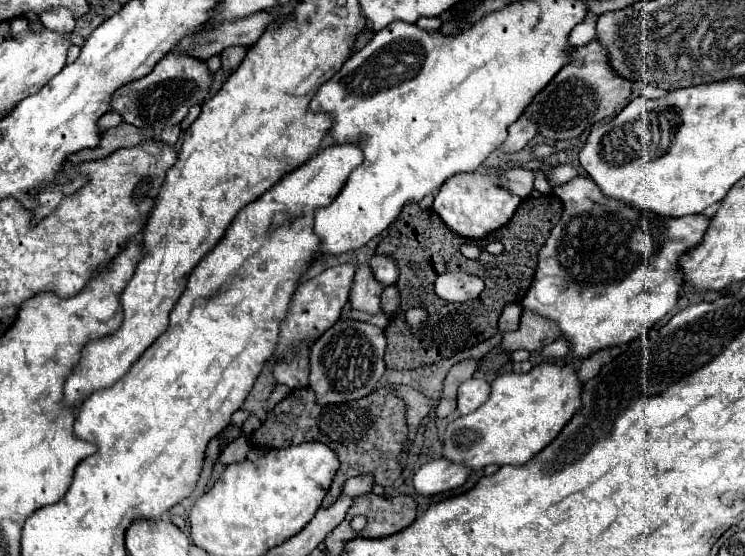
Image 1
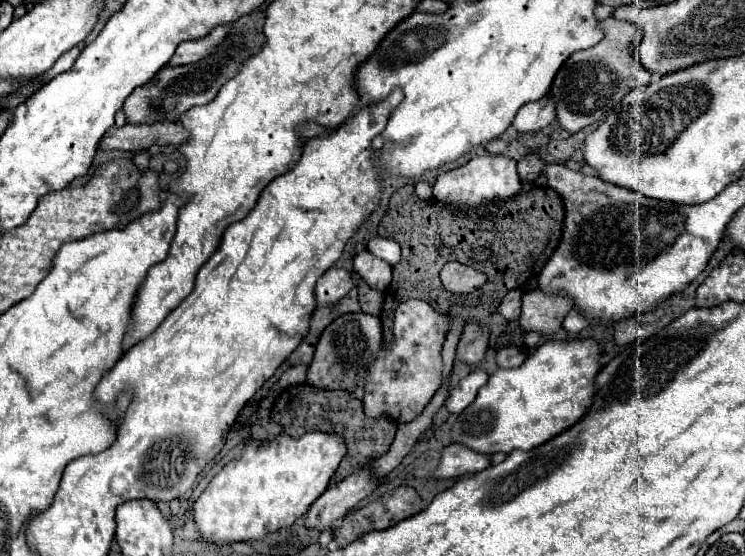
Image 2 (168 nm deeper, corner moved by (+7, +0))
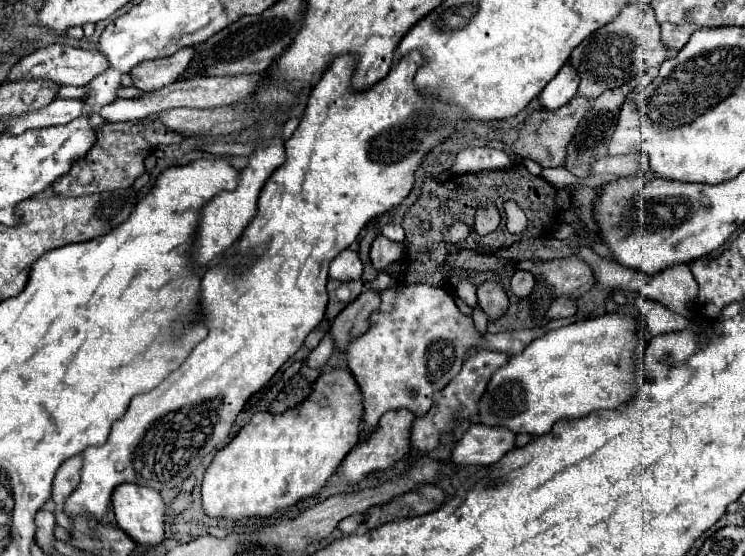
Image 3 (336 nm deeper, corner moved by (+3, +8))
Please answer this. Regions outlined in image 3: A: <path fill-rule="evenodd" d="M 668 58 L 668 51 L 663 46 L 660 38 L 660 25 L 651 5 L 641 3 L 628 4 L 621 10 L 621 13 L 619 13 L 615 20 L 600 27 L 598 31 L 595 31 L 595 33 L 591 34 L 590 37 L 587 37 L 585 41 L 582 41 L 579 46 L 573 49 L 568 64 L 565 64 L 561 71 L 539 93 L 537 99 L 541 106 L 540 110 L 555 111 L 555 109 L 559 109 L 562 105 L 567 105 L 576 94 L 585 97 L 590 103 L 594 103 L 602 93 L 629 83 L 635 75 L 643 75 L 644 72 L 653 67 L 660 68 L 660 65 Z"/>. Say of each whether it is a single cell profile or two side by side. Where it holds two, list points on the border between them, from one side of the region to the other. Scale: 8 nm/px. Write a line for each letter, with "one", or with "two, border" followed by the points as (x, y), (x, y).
A: two, border (568, 64), (578, 74), (577, 93)

